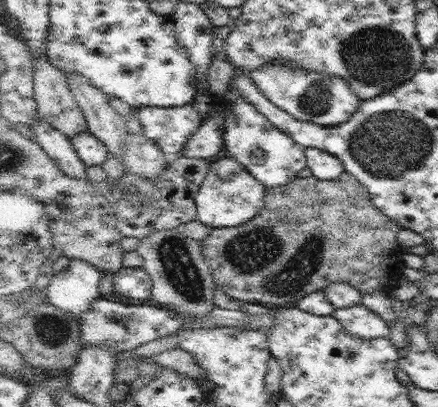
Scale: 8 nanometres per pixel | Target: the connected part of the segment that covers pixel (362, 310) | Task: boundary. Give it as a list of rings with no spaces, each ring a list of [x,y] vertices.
[[[365,302],[352,307],[338,309],[335,315],[356,337],[375,339],[388,337],[392,331],[392,323]]]

